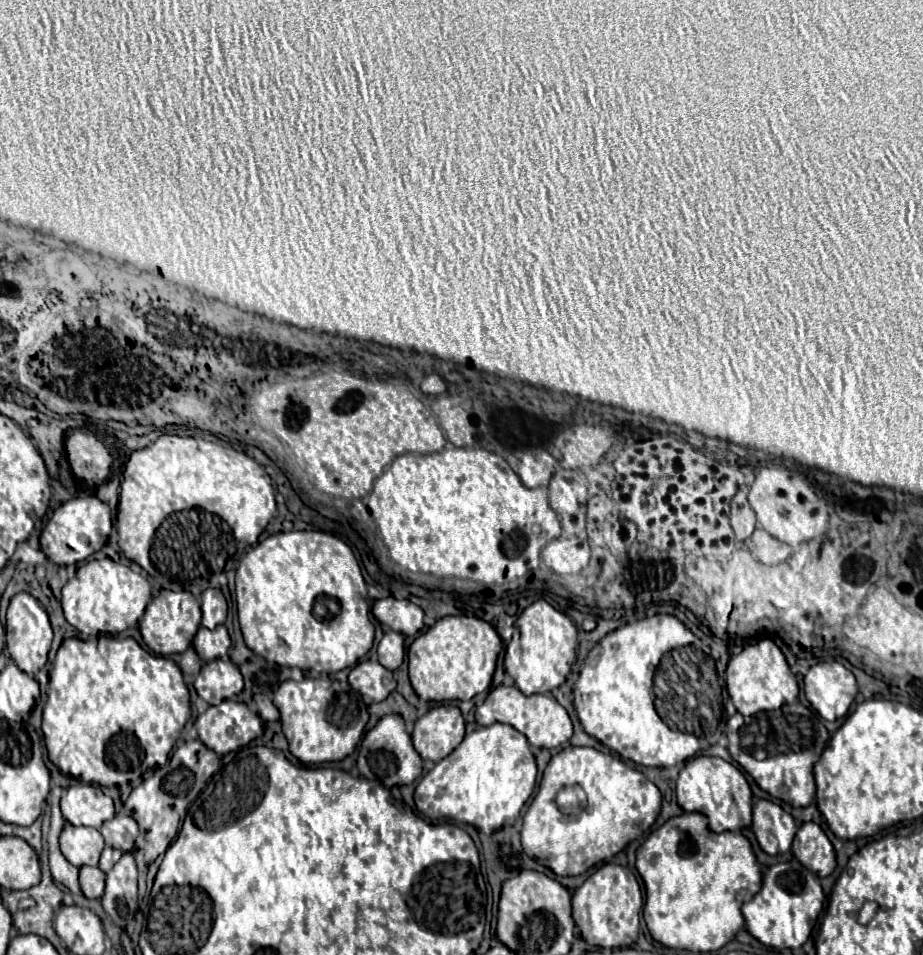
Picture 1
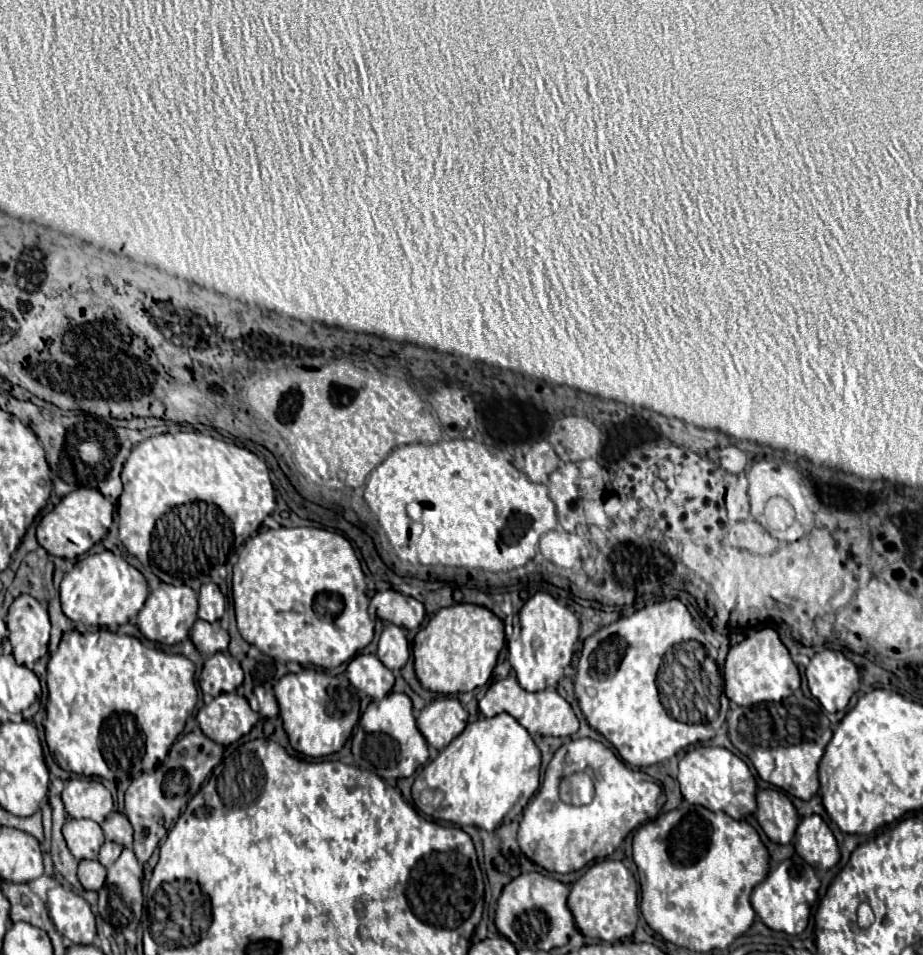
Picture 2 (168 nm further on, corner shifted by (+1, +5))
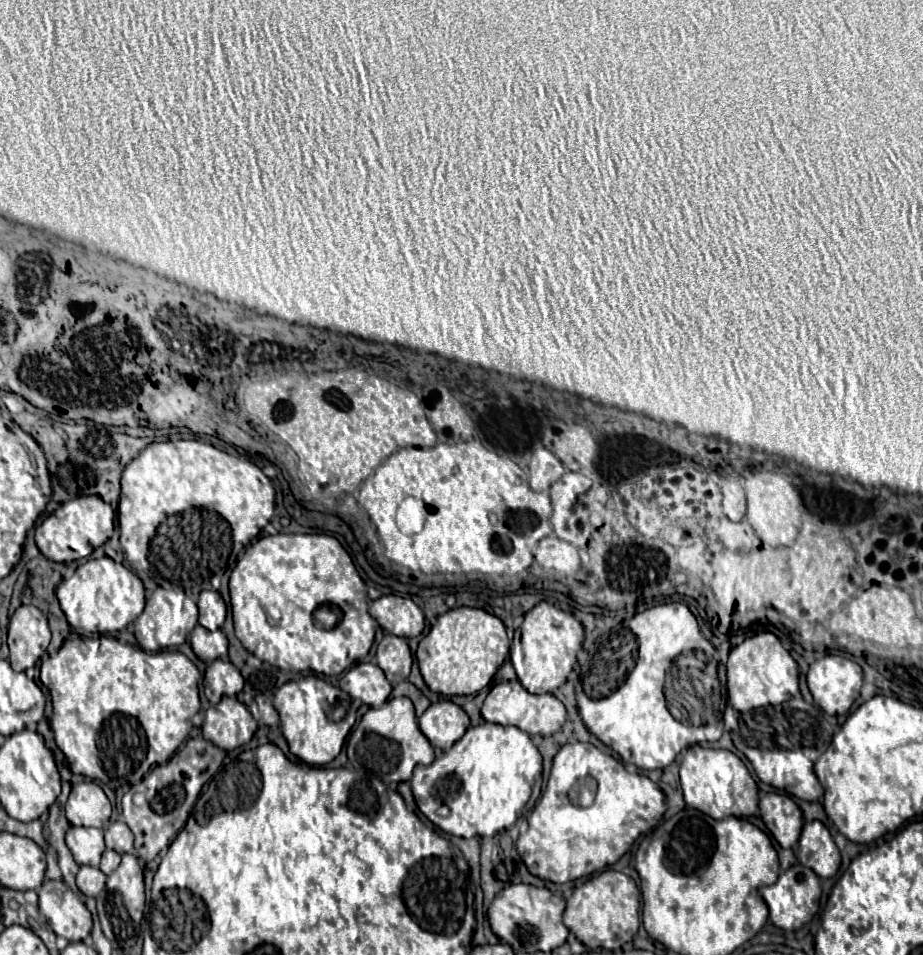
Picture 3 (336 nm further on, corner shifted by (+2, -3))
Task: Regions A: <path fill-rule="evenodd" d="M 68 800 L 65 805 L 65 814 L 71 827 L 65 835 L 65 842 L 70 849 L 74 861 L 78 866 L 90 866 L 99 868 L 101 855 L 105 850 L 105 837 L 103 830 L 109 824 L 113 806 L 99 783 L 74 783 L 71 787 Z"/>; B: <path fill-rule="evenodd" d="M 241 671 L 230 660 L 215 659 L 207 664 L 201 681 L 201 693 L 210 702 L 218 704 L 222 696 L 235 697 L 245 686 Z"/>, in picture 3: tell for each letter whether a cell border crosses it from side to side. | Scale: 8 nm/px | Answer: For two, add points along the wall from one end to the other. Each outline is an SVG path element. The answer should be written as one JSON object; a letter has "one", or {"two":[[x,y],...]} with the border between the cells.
{"A":{"two":[[71,826],[101,827],[103,829]]},"B":"one"}

